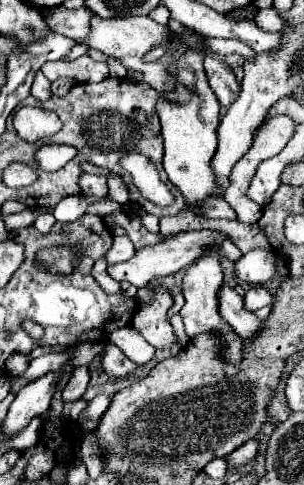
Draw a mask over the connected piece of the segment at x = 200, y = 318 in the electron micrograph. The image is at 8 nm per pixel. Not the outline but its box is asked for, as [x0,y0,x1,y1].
[180,245,242,363]

